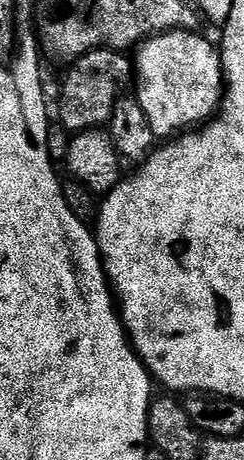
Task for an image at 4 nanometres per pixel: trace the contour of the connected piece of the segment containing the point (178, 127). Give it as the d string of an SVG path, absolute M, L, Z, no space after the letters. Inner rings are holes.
M170 30L141 43L135 54L135 96L158 139L169 140L216 115L225 89L221 51L192 30Z

